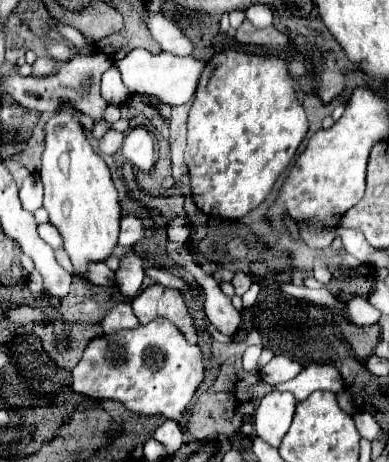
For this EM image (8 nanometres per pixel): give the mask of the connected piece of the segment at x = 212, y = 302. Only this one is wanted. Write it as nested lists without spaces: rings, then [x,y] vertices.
[[[202,276],[200,286],[202,286],[204,296],[206,296],[204,310],[206,310],[208,320],[216,326],[218,332],[234,334],[242,322],[240,312],[232,306],[230,298],[220,290],[218,282],[212,276]]]

